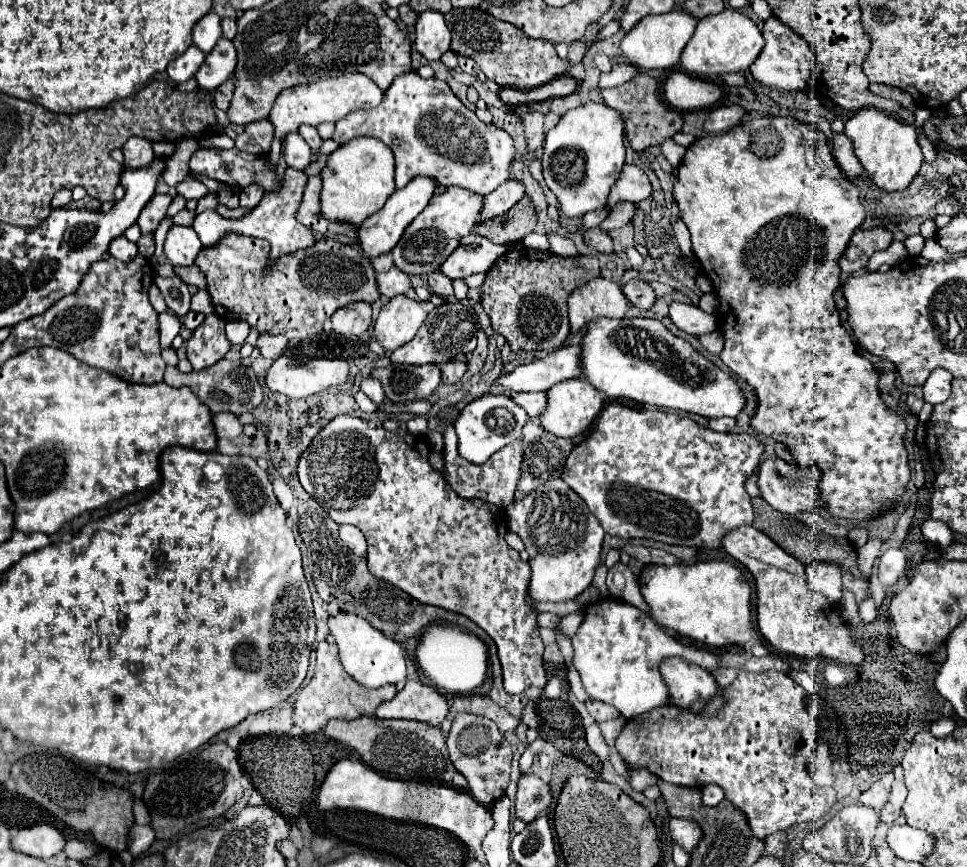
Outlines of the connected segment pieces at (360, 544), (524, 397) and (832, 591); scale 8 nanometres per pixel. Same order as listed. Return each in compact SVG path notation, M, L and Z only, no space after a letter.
M340 525L340 539L344 541L344 545L356 553L356 555L362 555L366 557L366 539L362 535L362 531L354 525Z
M516 393L512 395L512 401L530 417L538 417L546 409L546 393Z
M814 561L806 567L808 583L816 593L826 595L834 603L842 597L842 581L840 581L840 567L826 561Z

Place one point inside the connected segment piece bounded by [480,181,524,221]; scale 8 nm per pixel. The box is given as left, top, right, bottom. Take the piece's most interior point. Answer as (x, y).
(498, 202)

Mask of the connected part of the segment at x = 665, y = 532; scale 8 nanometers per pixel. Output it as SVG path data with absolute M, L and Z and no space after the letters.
M608 403L598 417L596 429L572 449L562 479L586 501L608 535L718 549L728 531L752 525L754 509L744 483L760 465L762 455L764 443L750 433L716 433L672 411L632 409L622 403Z

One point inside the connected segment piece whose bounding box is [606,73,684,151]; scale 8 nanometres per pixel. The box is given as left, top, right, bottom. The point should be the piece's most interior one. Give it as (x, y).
(649, 121)

